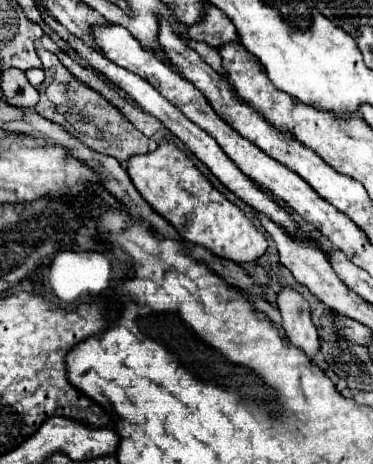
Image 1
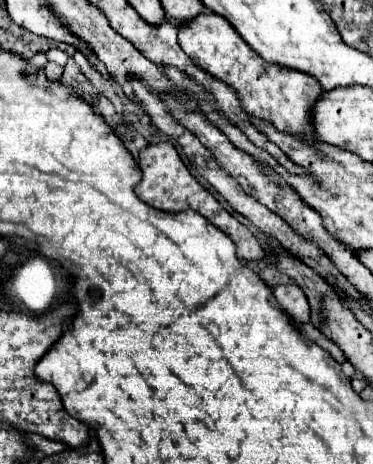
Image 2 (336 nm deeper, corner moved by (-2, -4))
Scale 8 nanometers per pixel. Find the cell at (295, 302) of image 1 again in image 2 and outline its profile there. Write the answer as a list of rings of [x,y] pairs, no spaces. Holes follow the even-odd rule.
[[[278,285],[274,289],[274,297],[278,305],[298,323],[308,323],[310,319],[310,307],[306,301],[306,295],[298,285]]]

